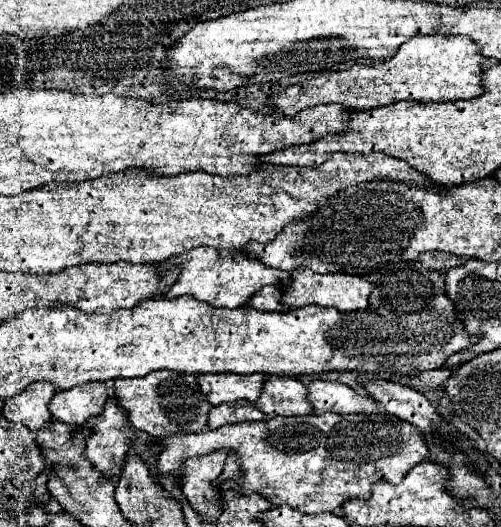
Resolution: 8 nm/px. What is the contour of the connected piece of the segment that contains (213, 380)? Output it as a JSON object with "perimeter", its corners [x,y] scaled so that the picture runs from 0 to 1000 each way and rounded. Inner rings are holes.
{"perimeter":[[[399,708],[395,727],[403,746],[415,753],[419,769],[435,765],[459,765],[475,757],[491,757],[511,765],[523,734],[527,734],[531,712],[527,708],[503,708],[503,712],[475,712],[475,708]]]}

